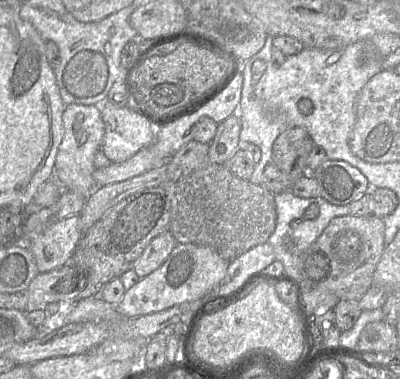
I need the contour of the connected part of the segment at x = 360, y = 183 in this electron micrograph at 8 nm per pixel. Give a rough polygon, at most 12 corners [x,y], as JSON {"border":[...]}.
{"border":[[328,159],[313,176],[320,197],[349,205],[370,190],[365,175]]}

